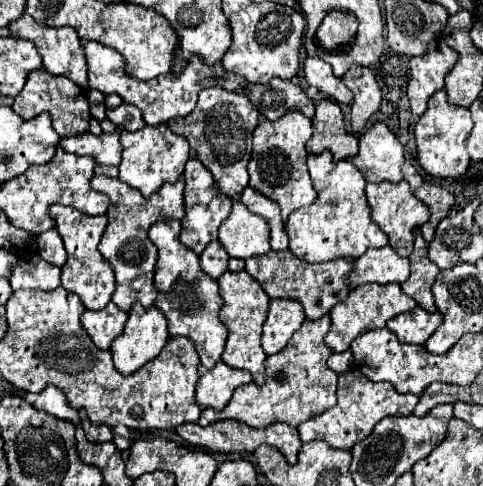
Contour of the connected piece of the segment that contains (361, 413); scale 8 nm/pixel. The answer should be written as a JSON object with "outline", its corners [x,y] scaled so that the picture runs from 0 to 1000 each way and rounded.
{"outline":[[[720,761],[700,774],[700,831],[675,844],[667,856],[642,860],[617,877],[625,909],[675,905],[683,918],[704,926],[725,926],[737,909],[754,905],[774,877],[799,856],[845,856],[865,831],[857,811],[824,811],[807,786],[766,786],[745,761]]]}

